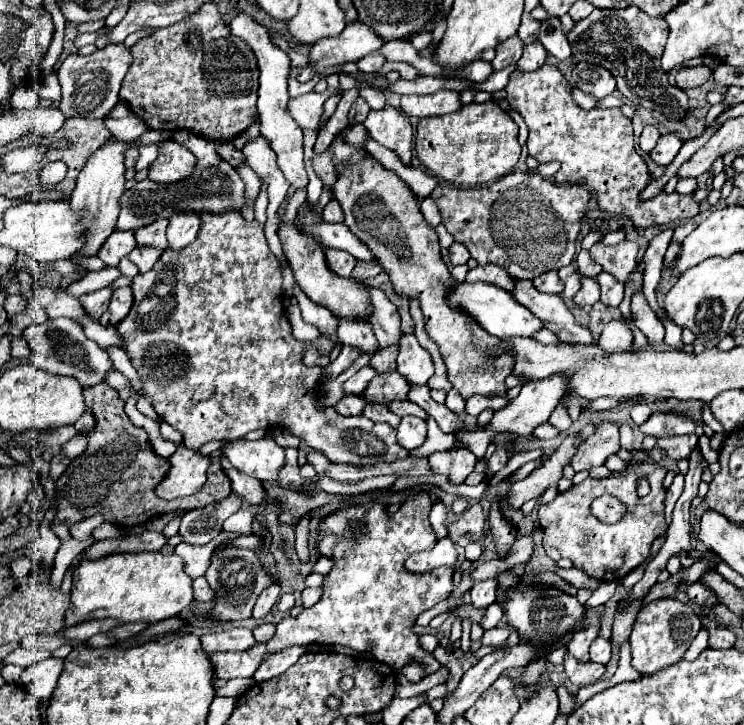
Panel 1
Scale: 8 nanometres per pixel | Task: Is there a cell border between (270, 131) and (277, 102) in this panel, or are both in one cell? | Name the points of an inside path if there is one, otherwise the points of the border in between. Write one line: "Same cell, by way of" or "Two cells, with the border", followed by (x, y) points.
Same cell, by way of (270, 115)

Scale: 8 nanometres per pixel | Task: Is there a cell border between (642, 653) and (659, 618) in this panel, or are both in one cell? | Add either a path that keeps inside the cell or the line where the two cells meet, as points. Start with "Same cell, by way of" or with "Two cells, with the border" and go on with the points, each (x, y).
Same cell, by way of (637, 638), (647, 629)

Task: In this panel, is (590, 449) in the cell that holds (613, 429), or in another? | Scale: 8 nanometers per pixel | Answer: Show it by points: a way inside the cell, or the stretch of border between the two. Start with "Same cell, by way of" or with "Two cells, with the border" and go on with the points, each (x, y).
Same cell, by way of (599, 441)

